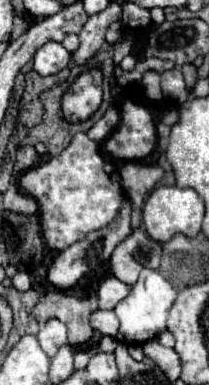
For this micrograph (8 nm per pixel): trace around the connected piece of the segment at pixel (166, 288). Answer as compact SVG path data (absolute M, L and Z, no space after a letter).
M144 268L140 272L140 278L136 280L136 284L130 286L128 296L124 300L120 300L114 308L114 312L120 320L116 340L126 342L126 344L144 344L148 340L154 340L166 328L168 310L174 300L176 300L176 290L172 288L172 284L164 276L160 276L156 270Z

